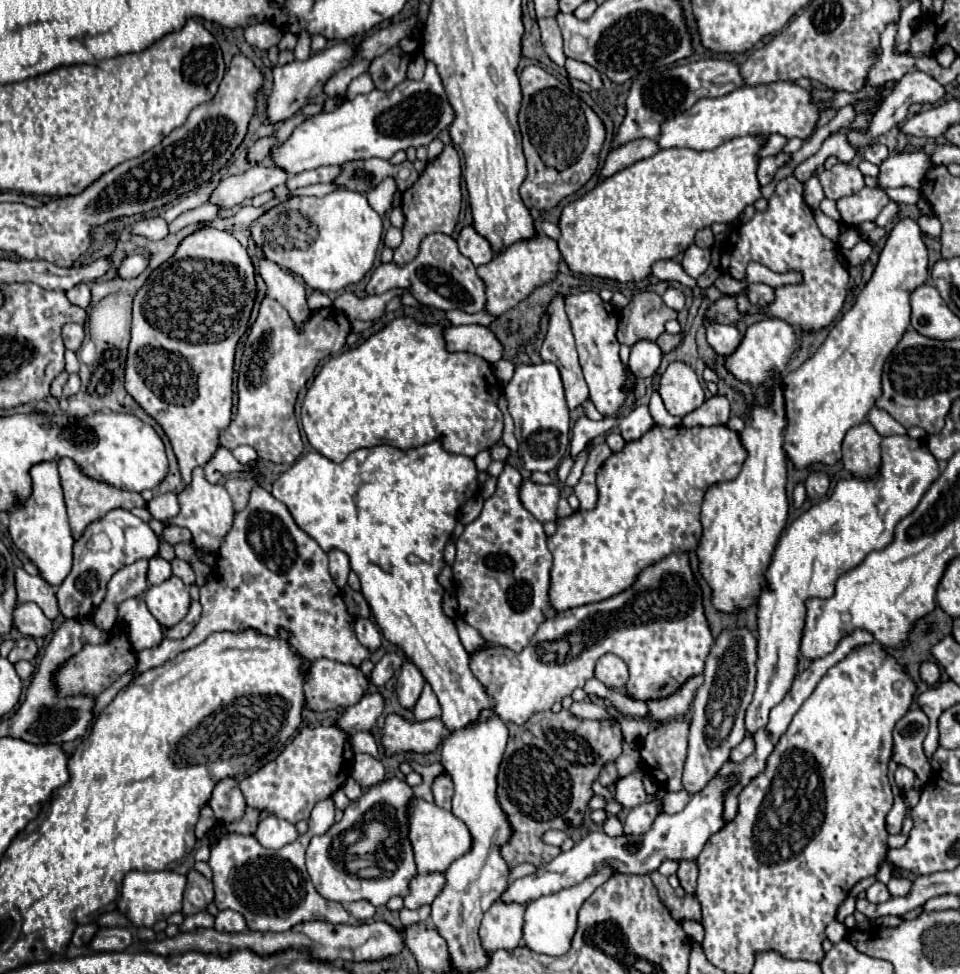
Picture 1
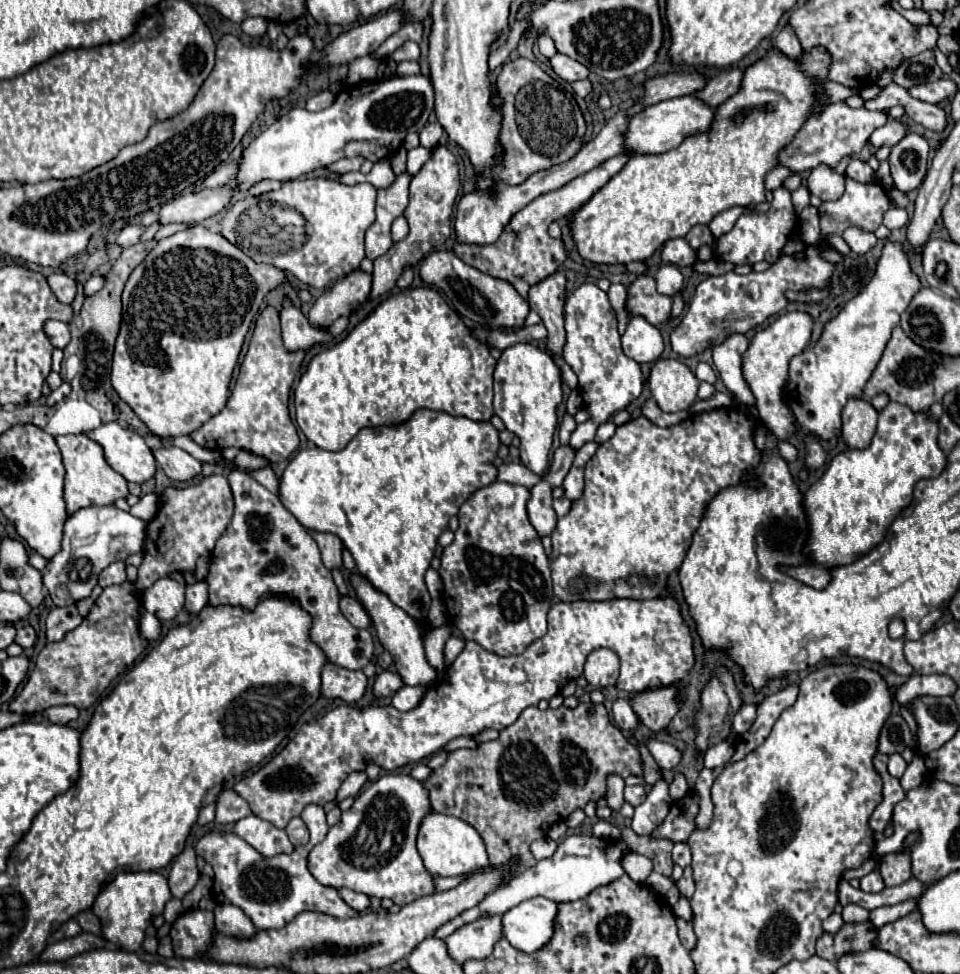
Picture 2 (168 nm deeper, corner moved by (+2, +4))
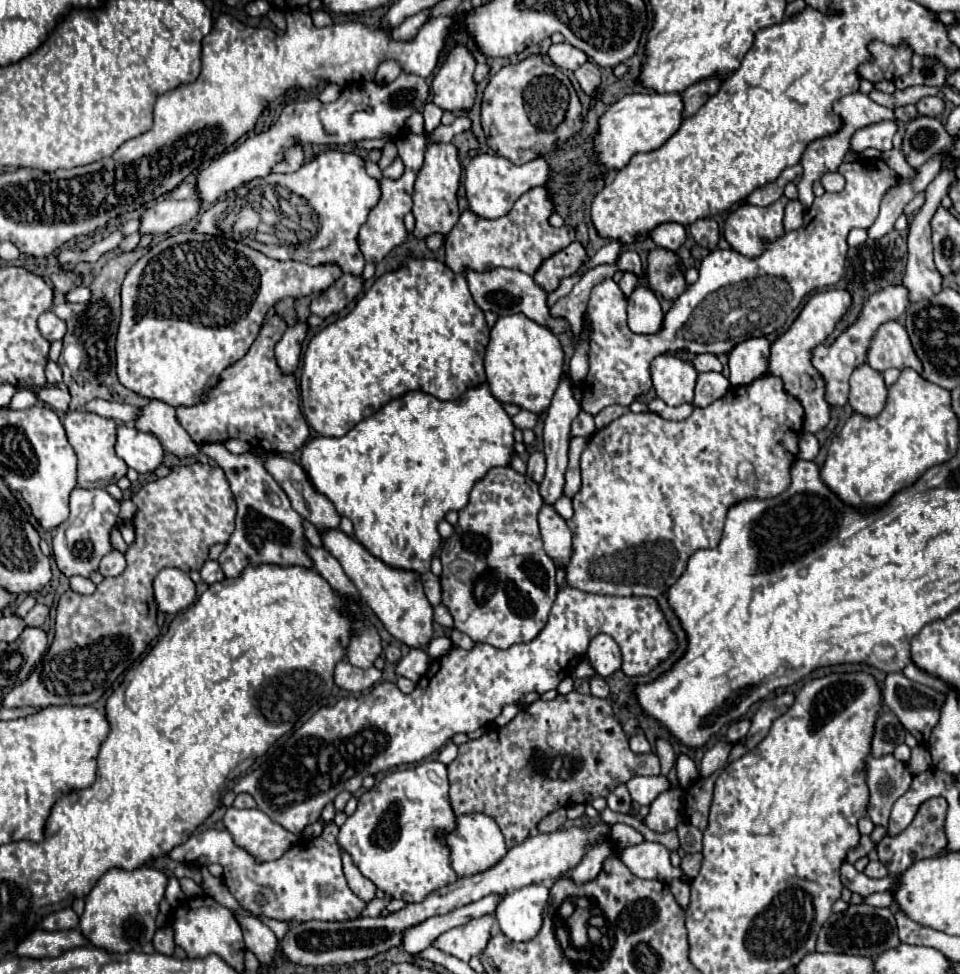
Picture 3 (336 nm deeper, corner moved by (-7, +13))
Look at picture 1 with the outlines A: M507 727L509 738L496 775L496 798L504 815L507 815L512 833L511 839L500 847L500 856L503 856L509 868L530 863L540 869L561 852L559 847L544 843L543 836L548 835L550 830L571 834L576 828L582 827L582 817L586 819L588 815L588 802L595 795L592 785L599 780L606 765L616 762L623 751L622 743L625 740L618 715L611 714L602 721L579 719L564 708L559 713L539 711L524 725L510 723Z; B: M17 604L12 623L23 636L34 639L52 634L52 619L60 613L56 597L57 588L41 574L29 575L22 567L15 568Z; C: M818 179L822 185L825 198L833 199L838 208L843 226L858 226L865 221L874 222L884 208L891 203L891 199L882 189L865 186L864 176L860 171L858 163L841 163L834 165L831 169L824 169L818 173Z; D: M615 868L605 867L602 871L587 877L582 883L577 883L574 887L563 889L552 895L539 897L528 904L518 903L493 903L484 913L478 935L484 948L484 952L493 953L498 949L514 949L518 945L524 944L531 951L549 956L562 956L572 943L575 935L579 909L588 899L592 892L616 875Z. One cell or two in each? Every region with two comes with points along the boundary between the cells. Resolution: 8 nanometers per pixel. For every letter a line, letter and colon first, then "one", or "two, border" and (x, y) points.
A: one
B: two, border (17, 603), (33, 602), (50, 620)
C: two, border (865, 186), (848, 196), (842, 196), (835, 202)
D: two, border (527, 904), (523, 913), (521, 928), (522, 942)

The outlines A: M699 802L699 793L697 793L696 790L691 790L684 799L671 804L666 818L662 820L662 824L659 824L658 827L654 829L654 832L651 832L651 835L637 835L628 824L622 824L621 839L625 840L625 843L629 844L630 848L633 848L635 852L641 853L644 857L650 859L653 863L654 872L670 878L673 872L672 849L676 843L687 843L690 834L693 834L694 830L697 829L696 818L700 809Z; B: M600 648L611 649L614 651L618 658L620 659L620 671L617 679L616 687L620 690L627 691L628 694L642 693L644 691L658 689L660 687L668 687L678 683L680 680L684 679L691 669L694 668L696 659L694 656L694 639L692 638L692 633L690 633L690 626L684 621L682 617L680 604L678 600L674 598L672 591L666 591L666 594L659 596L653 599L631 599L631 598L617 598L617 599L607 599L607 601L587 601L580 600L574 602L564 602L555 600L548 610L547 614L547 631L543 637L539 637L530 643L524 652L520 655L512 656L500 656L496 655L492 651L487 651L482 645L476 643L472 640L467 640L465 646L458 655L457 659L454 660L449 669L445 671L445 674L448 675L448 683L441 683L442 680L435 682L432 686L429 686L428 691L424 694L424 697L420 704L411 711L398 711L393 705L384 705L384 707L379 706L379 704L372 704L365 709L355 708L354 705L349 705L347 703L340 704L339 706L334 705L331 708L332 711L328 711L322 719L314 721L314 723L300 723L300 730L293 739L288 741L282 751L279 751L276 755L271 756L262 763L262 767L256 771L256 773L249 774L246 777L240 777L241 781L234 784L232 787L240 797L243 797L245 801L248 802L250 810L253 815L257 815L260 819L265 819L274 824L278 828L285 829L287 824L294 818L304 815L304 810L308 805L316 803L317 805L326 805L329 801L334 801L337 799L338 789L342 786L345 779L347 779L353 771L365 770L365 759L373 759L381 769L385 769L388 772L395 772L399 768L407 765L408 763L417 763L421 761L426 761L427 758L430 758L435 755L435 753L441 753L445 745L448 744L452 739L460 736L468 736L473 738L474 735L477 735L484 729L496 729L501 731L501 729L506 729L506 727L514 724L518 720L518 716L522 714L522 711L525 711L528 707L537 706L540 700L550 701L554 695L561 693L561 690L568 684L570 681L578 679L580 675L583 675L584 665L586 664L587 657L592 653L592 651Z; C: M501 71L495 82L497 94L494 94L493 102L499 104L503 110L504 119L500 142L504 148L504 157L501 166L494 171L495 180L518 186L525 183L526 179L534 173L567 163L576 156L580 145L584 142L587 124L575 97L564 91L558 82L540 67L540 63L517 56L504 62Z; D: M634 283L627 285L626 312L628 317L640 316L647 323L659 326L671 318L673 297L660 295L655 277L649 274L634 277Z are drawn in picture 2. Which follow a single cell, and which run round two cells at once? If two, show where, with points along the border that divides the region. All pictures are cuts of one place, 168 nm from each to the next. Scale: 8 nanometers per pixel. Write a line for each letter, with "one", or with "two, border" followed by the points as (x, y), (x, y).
A: two, border (649, 835), (652, 840), (666, 839), (673, 844)
B: one
C: one
D: one

